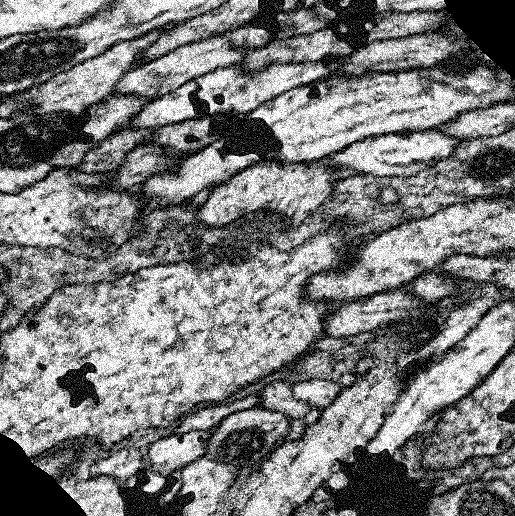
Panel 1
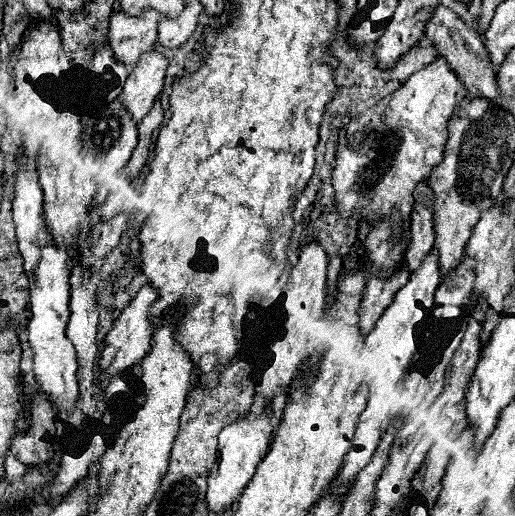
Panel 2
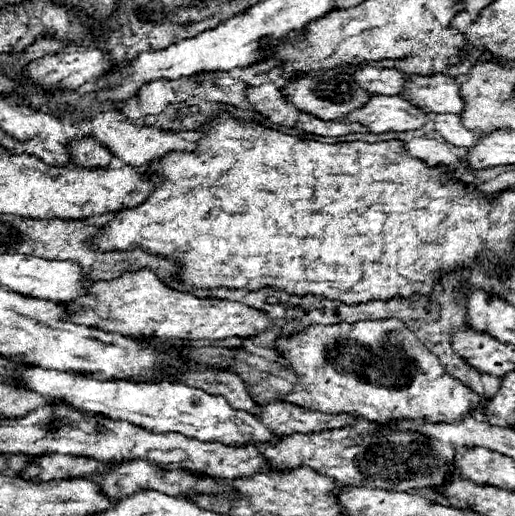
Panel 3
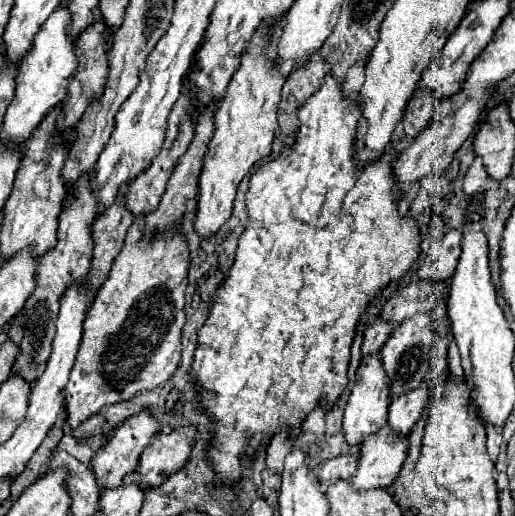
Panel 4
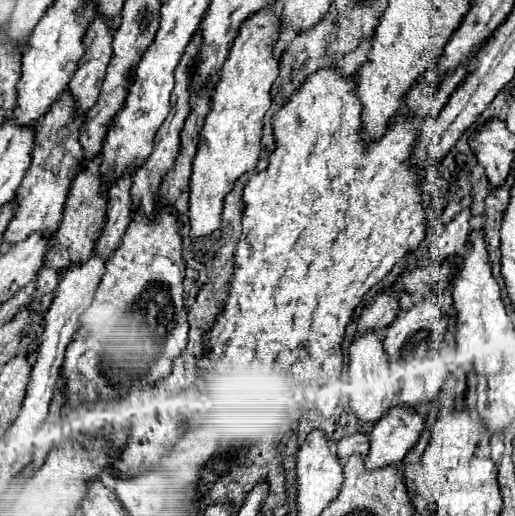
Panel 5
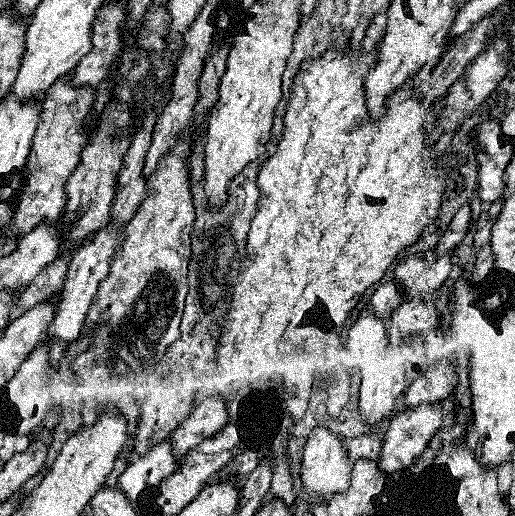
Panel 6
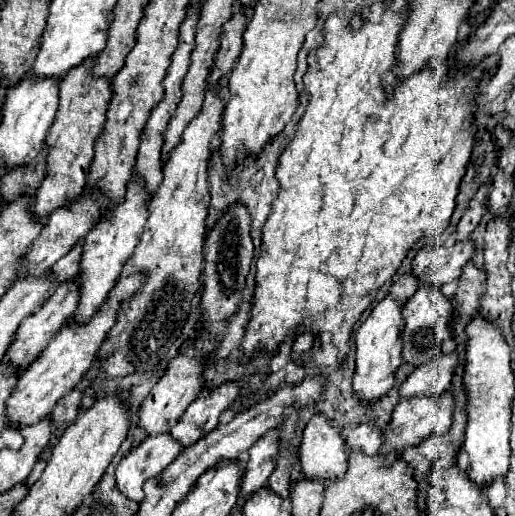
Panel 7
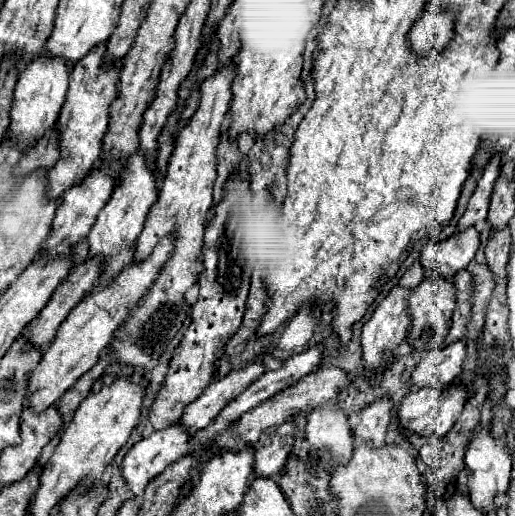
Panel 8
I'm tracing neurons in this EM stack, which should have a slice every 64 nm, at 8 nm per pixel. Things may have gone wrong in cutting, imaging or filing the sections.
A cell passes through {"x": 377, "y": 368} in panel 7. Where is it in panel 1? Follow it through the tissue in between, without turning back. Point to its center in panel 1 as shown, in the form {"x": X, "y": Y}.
{"x": 177, "y": 451}

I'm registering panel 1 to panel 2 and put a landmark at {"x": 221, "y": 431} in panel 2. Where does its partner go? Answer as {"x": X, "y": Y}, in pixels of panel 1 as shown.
{"x": 413, "y": 178}

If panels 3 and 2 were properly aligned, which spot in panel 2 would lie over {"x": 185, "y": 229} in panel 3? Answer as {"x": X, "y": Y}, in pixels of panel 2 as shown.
{"x": 221, "y": 323}

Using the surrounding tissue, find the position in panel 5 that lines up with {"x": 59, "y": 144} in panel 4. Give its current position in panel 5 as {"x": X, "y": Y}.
{"x": 57, "y": 149}

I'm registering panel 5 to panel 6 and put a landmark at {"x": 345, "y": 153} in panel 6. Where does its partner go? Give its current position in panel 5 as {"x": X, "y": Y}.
{"x": 348, "y": 153}

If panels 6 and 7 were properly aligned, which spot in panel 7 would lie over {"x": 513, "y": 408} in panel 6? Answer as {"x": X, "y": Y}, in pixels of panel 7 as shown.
{"x": 504, "y": 410}

